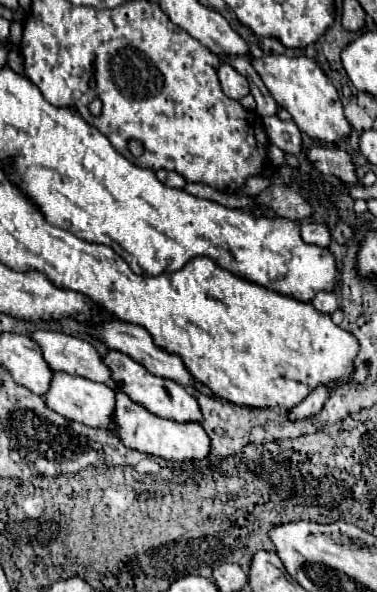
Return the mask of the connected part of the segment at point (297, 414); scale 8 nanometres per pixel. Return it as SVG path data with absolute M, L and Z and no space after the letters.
M317 386L299 406L289 410L289 418L291 420L303 420L303 418L315 416L323 408L327 396L329 396L329 388L327 386Z

